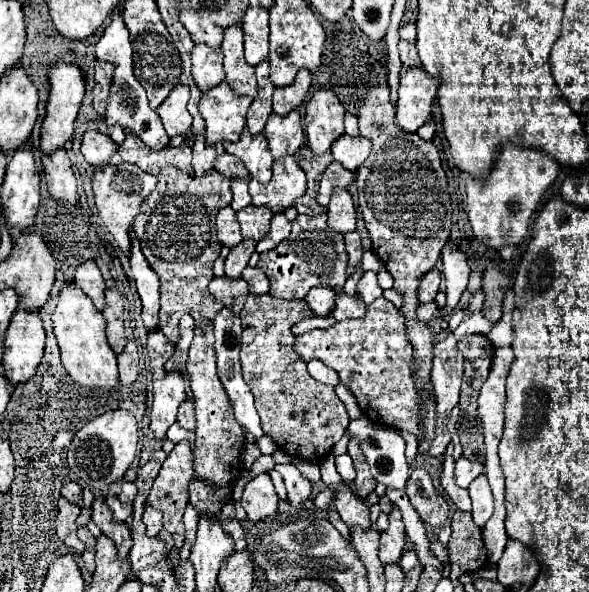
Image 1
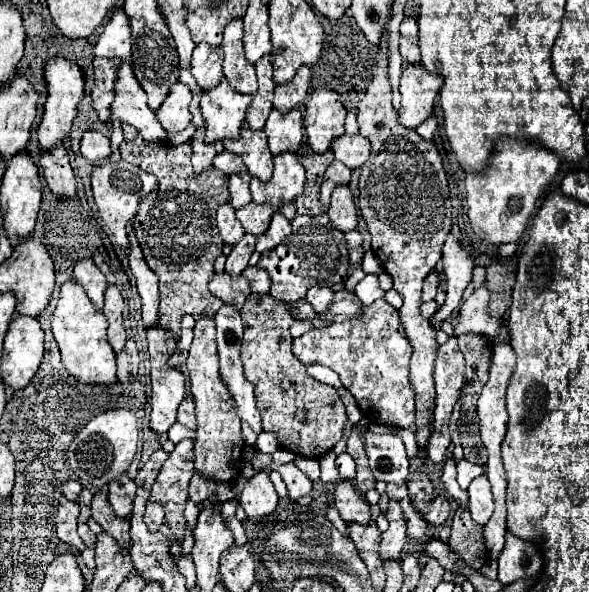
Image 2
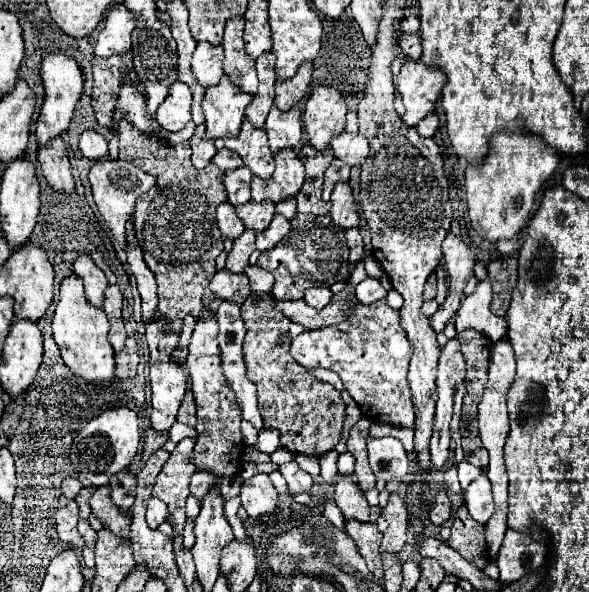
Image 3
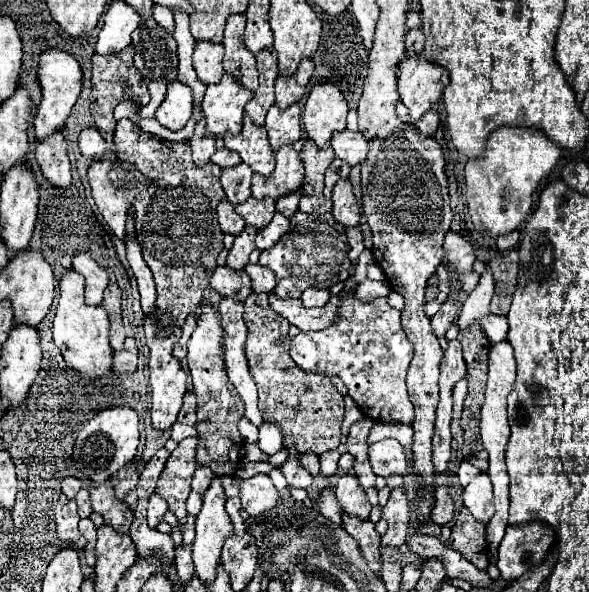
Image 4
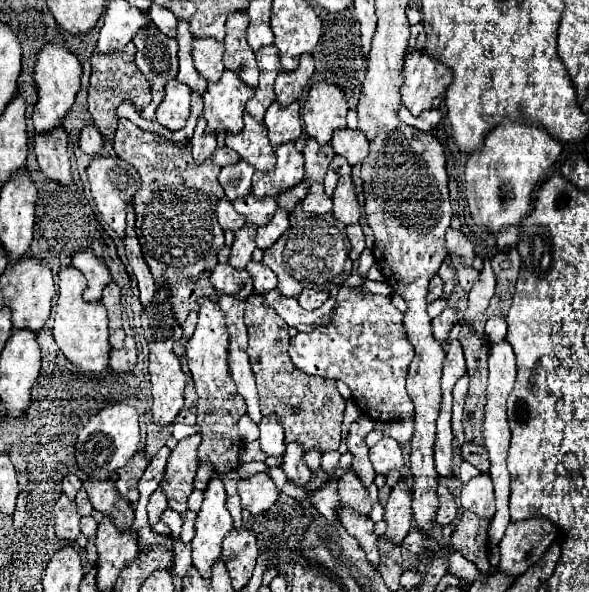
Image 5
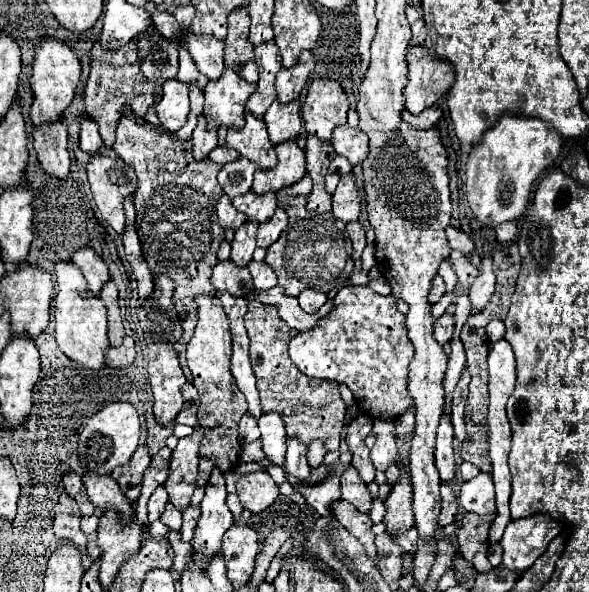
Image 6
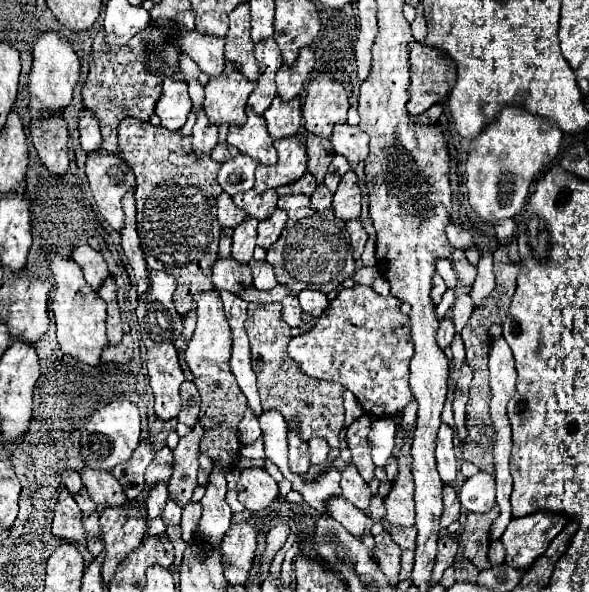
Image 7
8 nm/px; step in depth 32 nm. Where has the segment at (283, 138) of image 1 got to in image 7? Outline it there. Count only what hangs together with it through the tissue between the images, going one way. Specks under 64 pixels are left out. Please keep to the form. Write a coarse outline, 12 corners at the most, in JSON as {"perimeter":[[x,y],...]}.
{"perimeter":[[276,96],[264,112],[272,140],[294,136],[302,122],[300,98]]}

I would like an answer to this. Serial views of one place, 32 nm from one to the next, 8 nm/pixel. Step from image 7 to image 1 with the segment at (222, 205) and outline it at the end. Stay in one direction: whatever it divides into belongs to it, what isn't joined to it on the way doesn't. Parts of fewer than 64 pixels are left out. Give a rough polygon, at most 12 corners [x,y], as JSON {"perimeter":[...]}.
{"perimeter":[[220,208],[216,216],[218,240],[234,248],[242,240],[236,212]]}

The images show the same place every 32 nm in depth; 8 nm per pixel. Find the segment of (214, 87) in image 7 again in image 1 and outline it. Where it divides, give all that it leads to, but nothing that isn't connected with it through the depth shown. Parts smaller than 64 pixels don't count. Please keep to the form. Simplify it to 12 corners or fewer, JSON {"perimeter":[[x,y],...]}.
{"perimeter":[[228,82],[202,94],[206,144],[238,140],[250,96]]}

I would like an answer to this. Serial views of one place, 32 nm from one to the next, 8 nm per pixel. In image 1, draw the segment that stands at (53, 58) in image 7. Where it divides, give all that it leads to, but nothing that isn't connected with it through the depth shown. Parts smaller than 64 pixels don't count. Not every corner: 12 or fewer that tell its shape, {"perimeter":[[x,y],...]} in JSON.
{"perimeter":[[76,64],[48,68],[40,150],[68,148],[84,98]]}

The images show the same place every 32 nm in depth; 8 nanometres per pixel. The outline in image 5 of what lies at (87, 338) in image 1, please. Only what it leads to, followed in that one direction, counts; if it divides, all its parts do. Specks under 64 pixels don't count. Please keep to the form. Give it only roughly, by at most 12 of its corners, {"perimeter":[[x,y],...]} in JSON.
{"perimeter":[[58,270],[54,340],[86,372],[108,368],[108,318],[86,280]]}

